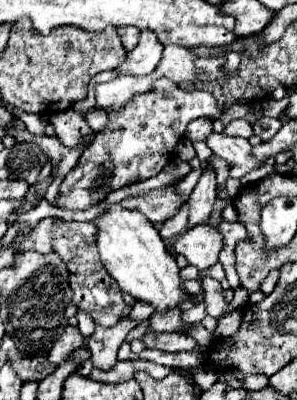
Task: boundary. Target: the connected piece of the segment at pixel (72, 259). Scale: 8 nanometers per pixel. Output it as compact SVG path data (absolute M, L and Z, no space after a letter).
M47 217L37 223L31 235L21 243L21 249L35 249L39 253L57 251L61 259L67 263L71 271L71 289L73 289L73 303L87 311L93 321L101 327L113 327L123 319L123 309L127 303L123 301L123 291L119 289L117 281L107 273L99 259L97 251L97 225L93 221L65 221L57 217Z

